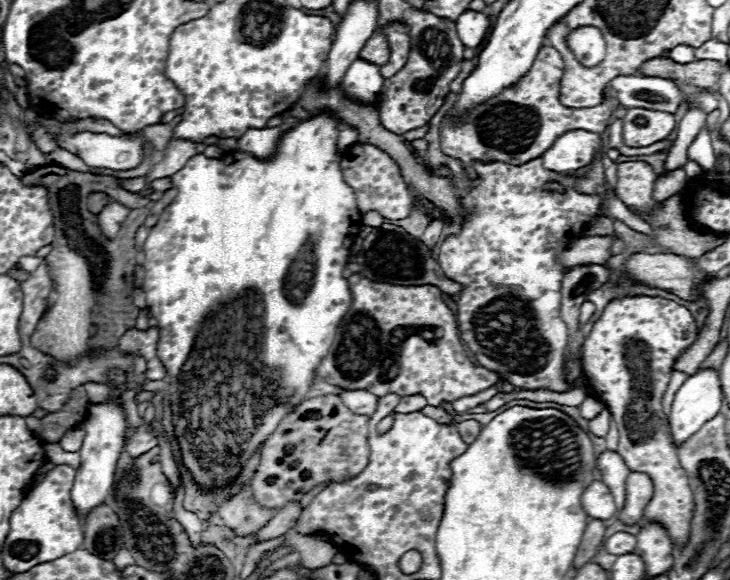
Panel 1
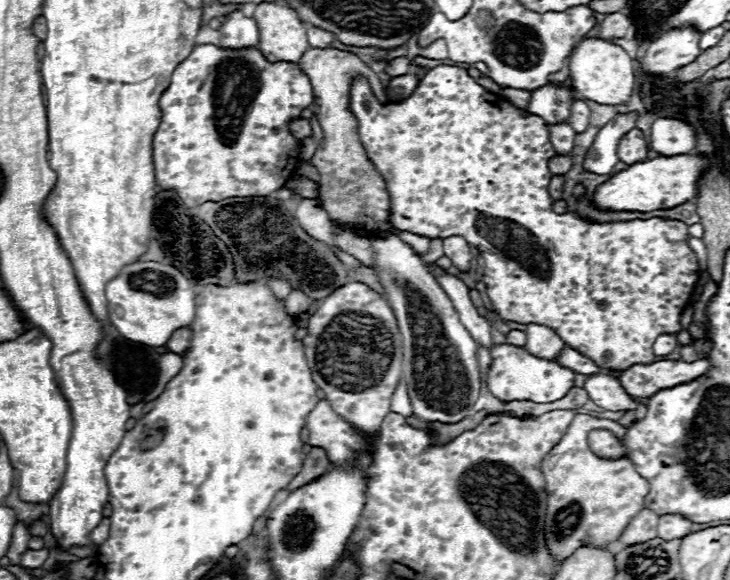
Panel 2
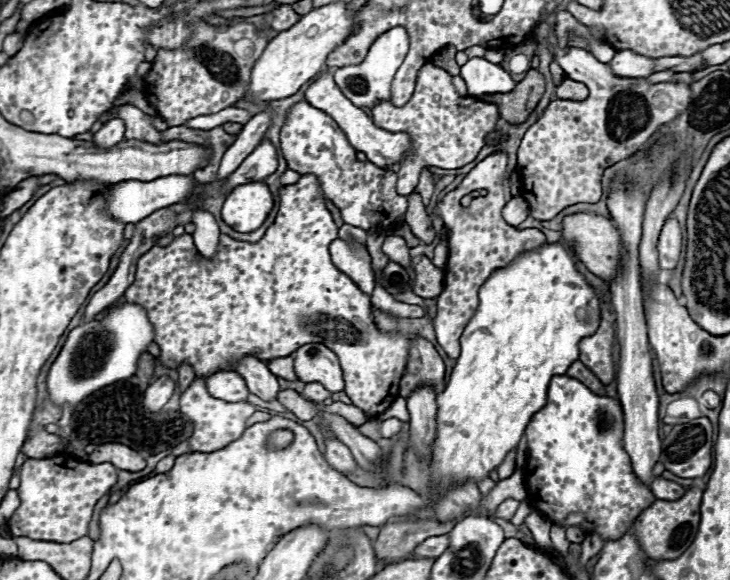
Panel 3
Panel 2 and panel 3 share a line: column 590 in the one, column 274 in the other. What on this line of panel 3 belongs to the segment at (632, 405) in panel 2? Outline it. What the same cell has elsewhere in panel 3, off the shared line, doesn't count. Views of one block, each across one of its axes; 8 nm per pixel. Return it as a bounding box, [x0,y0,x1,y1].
[236,356,280,402]

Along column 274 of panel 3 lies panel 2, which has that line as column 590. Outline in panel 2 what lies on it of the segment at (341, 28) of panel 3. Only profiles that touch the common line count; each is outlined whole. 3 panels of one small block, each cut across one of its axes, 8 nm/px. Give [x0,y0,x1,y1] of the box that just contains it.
[570,38,634,104]

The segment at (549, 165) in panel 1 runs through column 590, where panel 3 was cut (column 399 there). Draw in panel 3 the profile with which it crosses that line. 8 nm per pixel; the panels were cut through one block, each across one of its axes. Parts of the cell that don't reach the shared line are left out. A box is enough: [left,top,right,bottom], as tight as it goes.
[306,72,410,168]

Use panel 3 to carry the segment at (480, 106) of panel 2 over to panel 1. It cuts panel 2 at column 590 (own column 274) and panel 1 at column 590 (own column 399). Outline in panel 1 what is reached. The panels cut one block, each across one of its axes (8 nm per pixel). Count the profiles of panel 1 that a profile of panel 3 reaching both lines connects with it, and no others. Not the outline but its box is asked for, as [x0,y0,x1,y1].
[582,296,696,544]

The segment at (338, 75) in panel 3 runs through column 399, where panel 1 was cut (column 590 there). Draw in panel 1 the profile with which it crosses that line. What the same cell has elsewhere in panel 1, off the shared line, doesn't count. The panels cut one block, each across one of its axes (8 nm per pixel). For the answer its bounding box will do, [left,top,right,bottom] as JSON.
[566,26,606,66]

